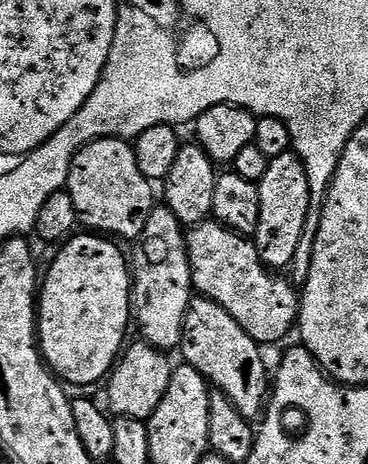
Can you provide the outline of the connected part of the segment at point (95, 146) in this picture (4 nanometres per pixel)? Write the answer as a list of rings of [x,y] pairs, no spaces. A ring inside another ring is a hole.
[[[119,137],[98,139],[82,147],[74,155],[66,186],[70,199],[74,199],[79,224],[112,239],[139,238],[154,208],[152,189],[153,182],[138,171],[135,148]]]

